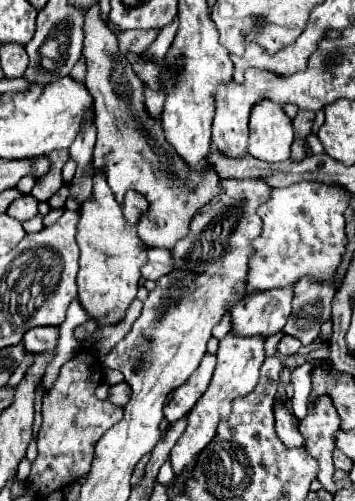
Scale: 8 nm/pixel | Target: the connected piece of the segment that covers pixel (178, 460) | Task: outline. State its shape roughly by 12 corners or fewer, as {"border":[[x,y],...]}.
{"border":[[265,336],[221,338],[213,380],[171,450],[175,476],[259,380]]}

